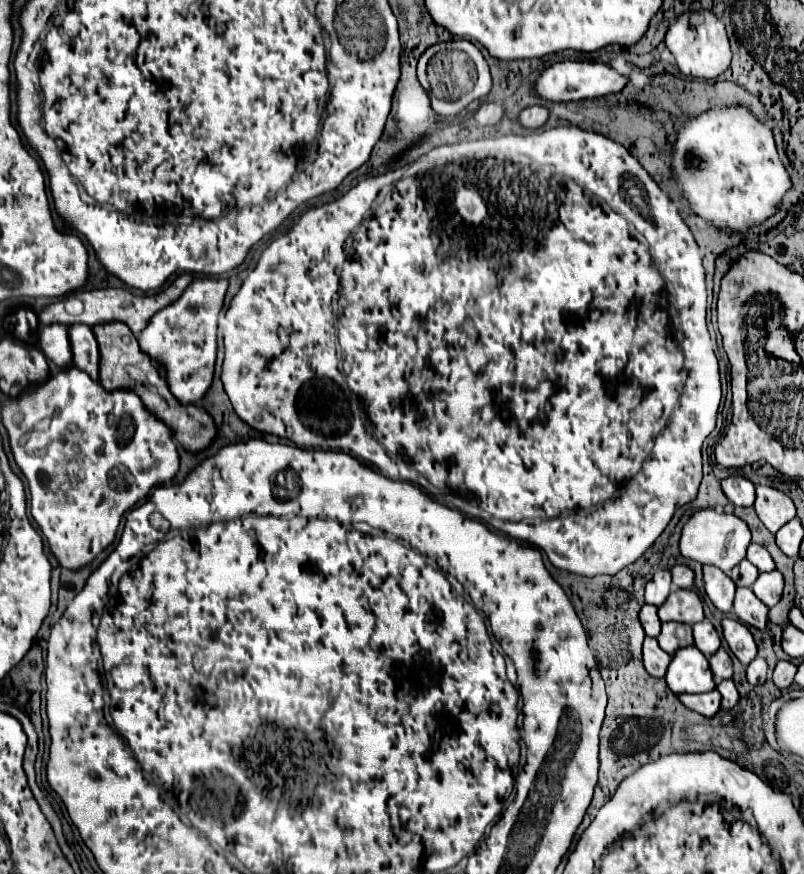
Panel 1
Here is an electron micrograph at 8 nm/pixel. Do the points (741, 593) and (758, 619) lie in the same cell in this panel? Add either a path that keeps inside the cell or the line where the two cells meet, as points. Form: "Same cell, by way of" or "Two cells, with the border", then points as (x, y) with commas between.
Same cell, by way of (748, 608), (758, 612)

